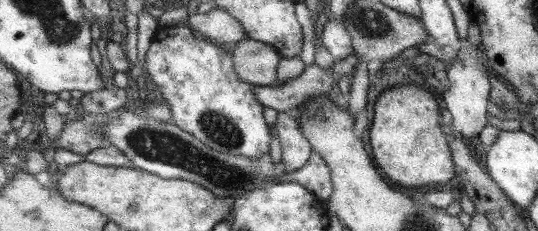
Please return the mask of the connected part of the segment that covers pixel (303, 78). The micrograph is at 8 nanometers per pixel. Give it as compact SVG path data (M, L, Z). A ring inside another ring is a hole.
M351 52L346 55L342 60L336 60L329 70L322 69L317 64L309 64L303 66L301 73L290 81L285 83L274 83L271 86L254 86L255 99L259 100L261 107L267 107L275 110L277 113L285 112L289 113L299 108L301 104L305 104L307 100L315 98L315 95L322 95L322 93L328 93L333 83L337 83L340 77L348 77L348 81L351 82L352 75L358 64L358 57L355 52Z

